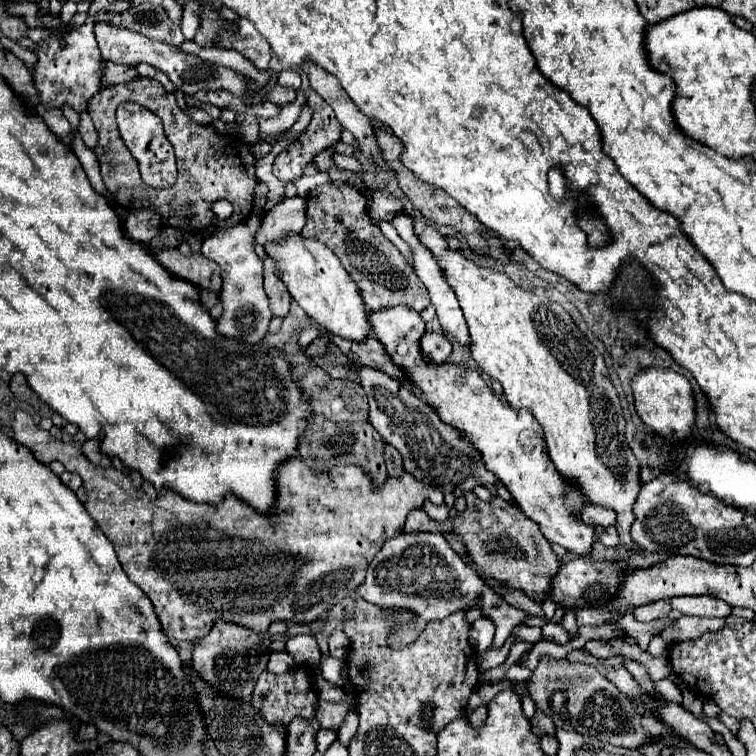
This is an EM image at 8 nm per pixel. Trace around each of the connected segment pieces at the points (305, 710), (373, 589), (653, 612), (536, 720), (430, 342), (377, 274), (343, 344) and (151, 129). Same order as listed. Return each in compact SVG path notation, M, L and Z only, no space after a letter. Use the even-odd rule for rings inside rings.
M299 667L283 675L275 675L269 671L263 671L257 679L255 691L253 691L253 705L259 707L269 719L269 723L283 721L283 717L305 717L311 719L315 717L315 707L317 707L317 695L313 693L313 673L309 667Z
M405 533L387 539L367 569L367 579L359 587L359 597L381 609L399 607L413 611L413 639L421 635L425 623L429 621L443 619L463 609L479 607L481 615L495 623L496 632L491 649L501 648L513 627L529 617L525 611L511 607L503 597L493 593L493 589L449 547L441 533L421 533L421 543L419 535Z
M661 599L661 601L653 601L649 605L639 605L635 611L637 621L655 621L661 617L667 617L671 613L671 599Z
M540 709L536 710L534 717L531 719L531 724L542 728L549 736L555 736L556 727L553 721Z
M425 333L421 337L421 351L435 363L445 363L451 355L451 341L443 333Z
M329 183L313 189L307 195L307 223L301 233L305 237L317 237L339 257L341 265L355 281L367 309L407 305L415 311L423 311L429 305L425 285L417 279L415 271L407 265L399 249L383 237L379 227L369 221L365 199L355 189L337 189Z
M329 335L331 343L335 343L349 359L355 359L361 365L369 365L375 367L383 373L387 373L393 379L401 379L403 381L403 371L393 365L391 357L387 355L387 351L383 349L383 345L375 339L375 337L367 337L363 341L349 341L349 339L341 339L337 335Z
M147 113L147 115L133 115L133 119L119 119L119 131L127 149L139 163L141 179L151 187L171 187L177 177L177 165L173 147L167 143L159 117L155 113Z

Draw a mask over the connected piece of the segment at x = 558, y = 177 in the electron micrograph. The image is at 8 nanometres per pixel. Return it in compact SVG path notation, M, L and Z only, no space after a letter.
M555 167L549 171L549 191L555 199L563 199L565 197L565 191L567 191L567 185L565 185L565 179L563 179L563 173Z

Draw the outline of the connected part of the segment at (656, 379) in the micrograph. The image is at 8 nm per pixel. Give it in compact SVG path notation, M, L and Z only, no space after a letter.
M647 367L631 379L635 411L641 421L651 427L657 435L671 437L673 441L685 441L691 437L691 425L695 421L695 401L689 381L671 369Z

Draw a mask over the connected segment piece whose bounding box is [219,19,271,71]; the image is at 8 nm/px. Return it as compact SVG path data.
M239 19L237 25L239 25L239 33L221 35L219 45L239 51L241 55L249 57L261 71L265 71L269 67L269 59L271 59L269 43L265 43L265 39L255 31L255 27L249 23L249 19Z

